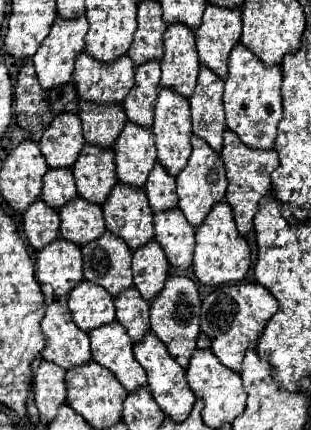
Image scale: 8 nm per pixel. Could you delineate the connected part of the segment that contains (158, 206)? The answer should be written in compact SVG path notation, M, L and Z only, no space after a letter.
M157 163L149 173L145 193L153 213L169 211L177 207L177 193L175 193L175 179Z

